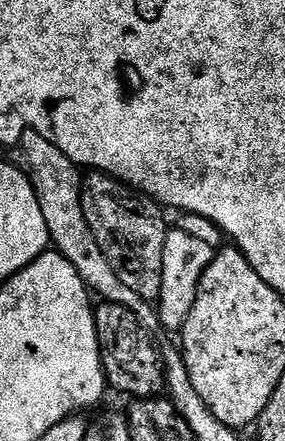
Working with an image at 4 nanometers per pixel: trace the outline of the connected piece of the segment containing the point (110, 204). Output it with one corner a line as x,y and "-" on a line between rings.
89,173
81,184
81,204
87,225
103,249
103,257
111,261
115,277
141,299
156,301
161,295
163,277
163,245
167,234
162,204
104,173

